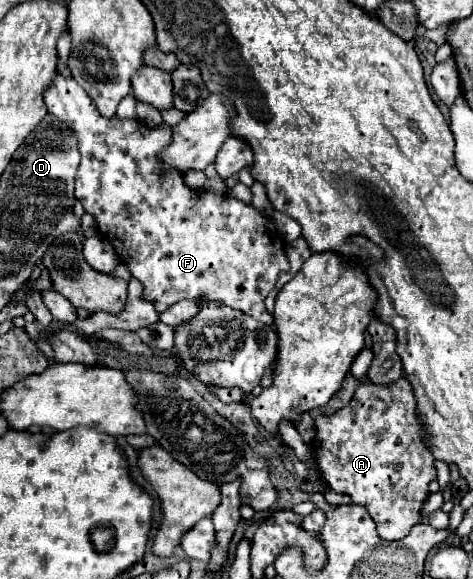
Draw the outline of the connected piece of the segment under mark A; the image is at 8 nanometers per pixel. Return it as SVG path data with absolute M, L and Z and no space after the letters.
M407 378L385 386L359 384L345 408L315 418L311 448L327 486L349 494L353 502L365 506L383 540L401 540L413 524L421 522L419 510L429 496L429 482L437 478L437 470L435 458L419 434L415 396Z

